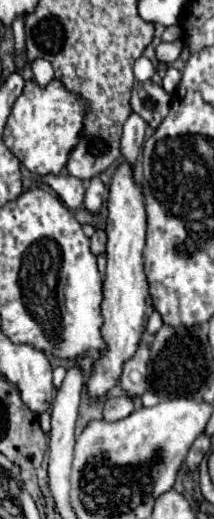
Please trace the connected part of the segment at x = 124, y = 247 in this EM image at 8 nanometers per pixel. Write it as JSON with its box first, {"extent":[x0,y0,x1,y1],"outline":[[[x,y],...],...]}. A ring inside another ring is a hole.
{"extent":[86,163,152,401],"outline":[[[128,163],[120,165],[110,183],[110,197],[108,197],[108,221],[106,221],[106,235],[108,235],[108,267],[104,277],[104,301],[102,301],[102,337],[106,341],[106,351],[94,363],[92,373],[86,381],[88,397],[98,401],[110,389],[116,387],[120,379],[120,371],[124,361],[128,361],[140,343],[140,331],[146,329],[148,317],[152,315],[152,299],[148,295],[148,283],[142,265],[142,249],[144,249],[144,233],[146,233],[146,213],[142,195],[134,183],[132,167]]]}

